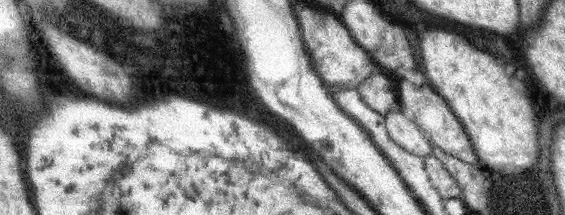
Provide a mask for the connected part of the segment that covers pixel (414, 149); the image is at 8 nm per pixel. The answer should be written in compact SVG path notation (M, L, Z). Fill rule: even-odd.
M405 111L387 113L385 115L385 126L389 136L402 149L423 158L427 155L433 155L430 139Z

